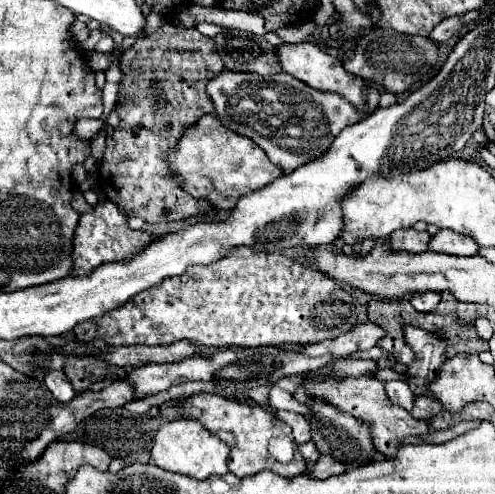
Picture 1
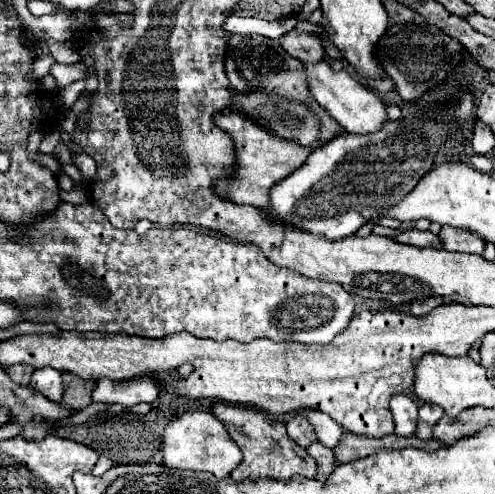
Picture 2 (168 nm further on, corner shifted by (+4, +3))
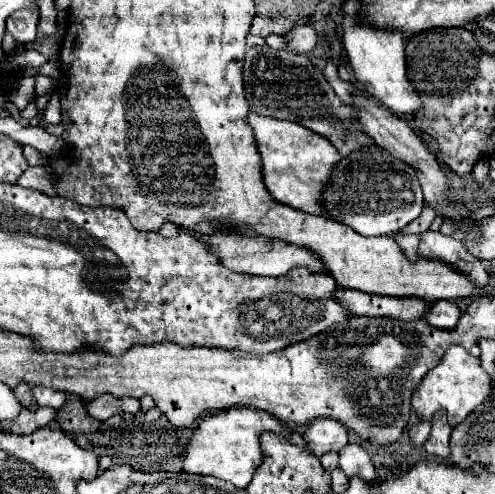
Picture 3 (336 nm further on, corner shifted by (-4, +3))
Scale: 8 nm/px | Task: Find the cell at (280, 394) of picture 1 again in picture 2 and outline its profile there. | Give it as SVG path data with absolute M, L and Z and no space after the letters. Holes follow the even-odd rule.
M304 409L302 415L314 425L320 443L324 443L324 445L330 447L330 449L336 449L336 447L340 445L340 439L342 439L344 429L342 429L336 421L332 421L332 419L330 419L328 415L324 415L324 413L308 411L308 409Z

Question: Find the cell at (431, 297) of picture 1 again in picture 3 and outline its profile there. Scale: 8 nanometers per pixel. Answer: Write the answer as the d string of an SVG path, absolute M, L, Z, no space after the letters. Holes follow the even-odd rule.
M436 301L430 305L430 309L424 315L424 319L438 329L454 329L458 317L460 309L454 301Z

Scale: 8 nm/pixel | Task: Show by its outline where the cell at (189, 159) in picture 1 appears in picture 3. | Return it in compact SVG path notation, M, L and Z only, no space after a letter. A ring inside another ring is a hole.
M250 113L248 125L254 131L258 153L262 157L262 175L268 193L278 203L284 203L292 209L320 215L320 193L324 187L322 183L328 179L332 165L340 161L340 155L334 145L326 137L292 121L280 121Z

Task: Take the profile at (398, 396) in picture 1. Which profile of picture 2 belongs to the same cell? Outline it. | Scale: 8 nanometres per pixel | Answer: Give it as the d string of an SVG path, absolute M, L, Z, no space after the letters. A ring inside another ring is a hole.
M394 395L390 401L390 409L394 413L394 423L396 423L394 433L400 437L414 435L416 421L418 421L418 407L414 399L408 395Z

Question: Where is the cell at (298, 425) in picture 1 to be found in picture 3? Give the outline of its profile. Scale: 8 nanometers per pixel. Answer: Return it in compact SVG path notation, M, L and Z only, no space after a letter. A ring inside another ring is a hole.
M316 419L308 429L302 433L306 447L316 457L322 457L328 451L340 451L346 443L346 427L334 419Z

